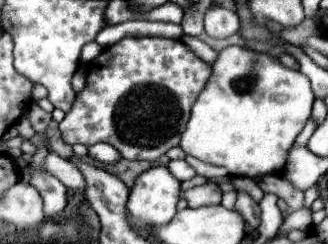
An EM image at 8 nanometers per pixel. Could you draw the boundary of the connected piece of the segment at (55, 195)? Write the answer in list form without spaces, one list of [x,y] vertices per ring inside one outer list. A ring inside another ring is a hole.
[[[38,149],[38,153],[32,157],[32,165],[36,167],[36,173],[32,175],[30,183],[38,189],[42,201],[44,201],[44,213],[48,221],[54,221],[62,215],[66,207],[66,187],[52,175],[40,171],[40,163],[46,157],[48,149]]]

